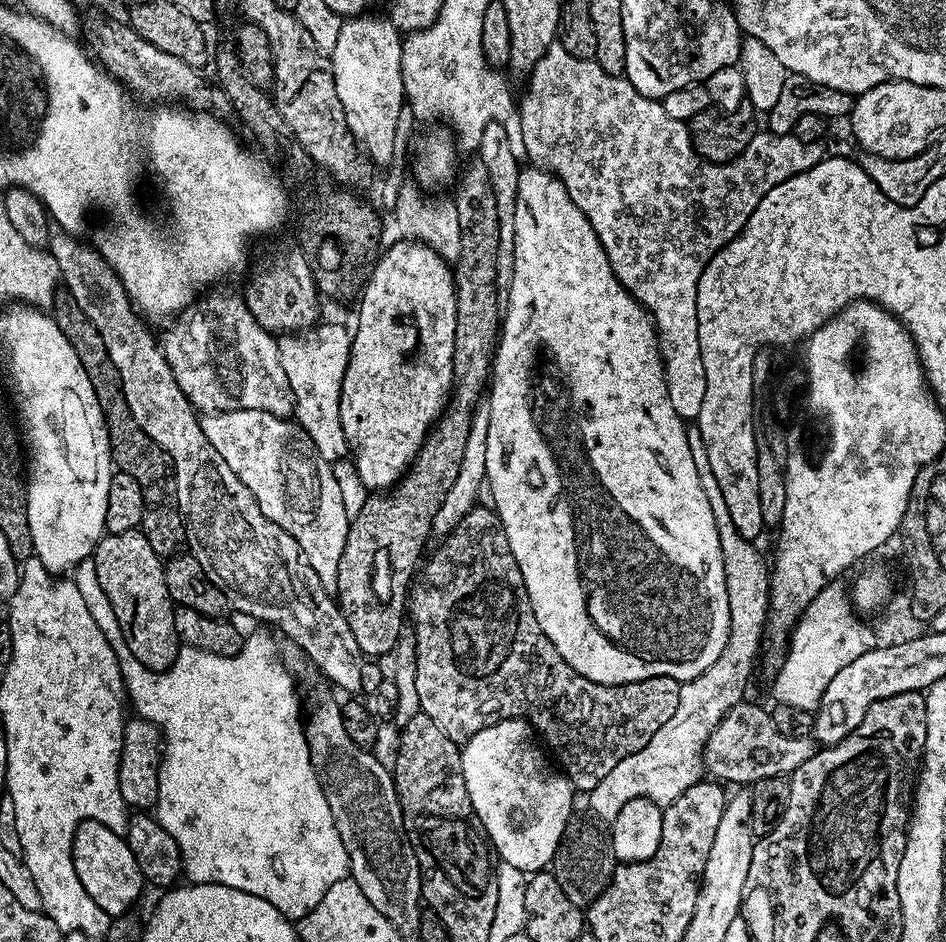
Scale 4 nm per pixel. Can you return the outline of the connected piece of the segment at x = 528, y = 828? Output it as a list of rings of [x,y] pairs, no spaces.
[[[517,718],[500,720],[496,724],[486,726],[462,745],[460,761],[466,782],[466,794],[470,794],[470,802],[474,806],[477,818],[482,822],[495,855],[503,863],[514,866],[526,874],[547,869],[556,857],[568,821],[573,819],[574,789],[567,775],[559,767],[554,766],[532,725],[523,718]]]

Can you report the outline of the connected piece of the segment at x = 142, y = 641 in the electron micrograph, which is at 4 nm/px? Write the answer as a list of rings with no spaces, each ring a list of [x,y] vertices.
[[[140,530],[101,536],[94,559],[98,582],[102,582],[102,590],[106,590],[110,606],[114,606],[114,618],[122,630],[126,646],[130,646],[130,654],[134,654],[134,658],[151,672],[165,672],[182,647],[174,630],[174,605],[166,590],[165,561],[154,554]]]

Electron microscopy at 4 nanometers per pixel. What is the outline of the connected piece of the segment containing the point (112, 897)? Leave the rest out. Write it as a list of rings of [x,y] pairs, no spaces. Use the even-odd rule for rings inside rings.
[[[83,820],[76,827],[72,843],[72,865],[78,874],[78,882],[82,882],[86,894],[98,902],[101,910],[113,918],[131,913],[140,891],[146,888],[145,878],[138,870],[138,862],[134,862],[127,839],[116,832],[119,831],[115,827],[97,820]]]

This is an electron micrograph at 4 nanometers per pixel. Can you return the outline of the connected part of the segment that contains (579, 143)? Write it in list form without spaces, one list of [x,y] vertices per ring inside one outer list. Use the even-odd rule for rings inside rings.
[[[559,42],[552,43],[546,50],[546,54],[542,58],[538,58],[538,62],[532,67],[527,80],[528,93],[525,94],[524,101],[521,99],[518,104],[518,133],[520,132],[520,140],[524,143],[529,158],[532,159],[529,161],[533,165],[543,166],[553,176],[558,177],[562,186],[566,186],[570,198],[574,198],[574,202],[582,210],[582,214],[586,214],[590,226],[594,226],[594,234],[598,234],[598,242],[602,242],[602,246],[606,250],[606,258],[610,262],[618,282],[643,306],[648,315],[651,316],[652,323],[656,326],[656,337],[660,339],[660,358],[664,361],[664,377],[668,383],[668,397],[670,398],[670,406],[674,406],[674,414],[678,414],[686,422],[699,421],[702,402],[706,402],[706,366],[698,342],[698,310],[696,309],[698,278],[702,278],[702,270],[708,265],[710,258],[714,258],[714,254],[718,254],[718,250],[726,247],[740,233],[742,214],[753,212],[760,199],[774,185],[782,183],[786,178],[794,178],[798,174],[810,170],[820,160],[825,159],[825,145],[823,143],[801,144],[791,133],[776,135],[773,132],[761,130],[760,133],[752,134],[749,137],[746,150],[742,150],[742,154],[738,154],[735,160],[727,160],[724,164],[706,162],[694,150],[687,123],[683,120],[670,118],[670,114],[666,114],[661,101],[651,100],[638,94],[638,90],[634,90],[634,86],[628,79],[624,76],[606,74],[606,70],[602,70],[602,66],[598,66],[595,60],[574,58],[574,54],[566,51]]]

